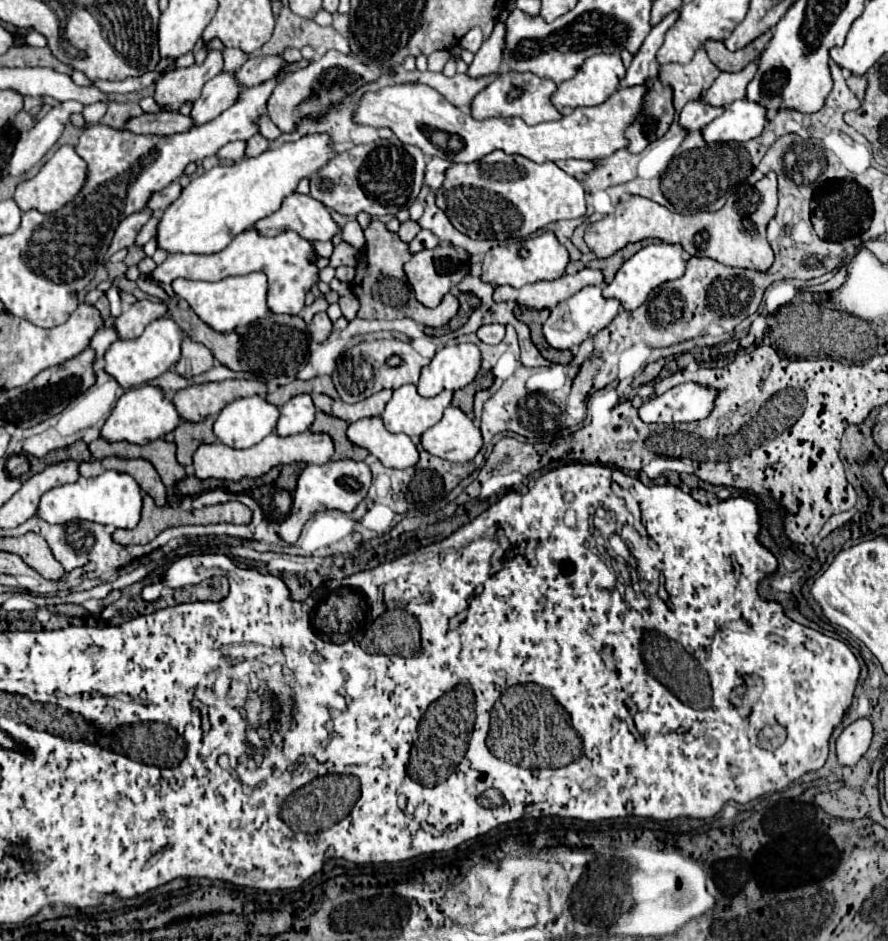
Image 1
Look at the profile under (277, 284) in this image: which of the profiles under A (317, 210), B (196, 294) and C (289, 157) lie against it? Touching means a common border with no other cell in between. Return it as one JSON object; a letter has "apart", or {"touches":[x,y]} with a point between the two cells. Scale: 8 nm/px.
{"A":{"touches":[281,233]},"B":{"touches":[230,276]},"C":{"touches":[212,252]}}

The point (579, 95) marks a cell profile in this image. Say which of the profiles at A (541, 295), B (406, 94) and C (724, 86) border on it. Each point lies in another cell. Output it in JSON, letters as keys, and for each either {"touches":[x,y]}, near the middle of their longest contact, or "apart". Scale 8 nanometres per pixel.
{"A":"apart","B":{"touches":[589,106]},"C":"apart"}

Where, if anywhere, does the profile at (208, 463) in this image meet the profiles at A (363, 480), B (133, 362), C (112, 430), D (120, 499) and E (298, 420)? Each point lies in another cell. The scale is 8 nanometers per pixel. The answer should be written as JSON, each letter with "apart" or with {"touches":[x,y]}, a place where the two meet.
{"A":{"touches":[318,464]},"B":"apart","C":"apart","D":"apart","E":{"touches":[291,434]}}

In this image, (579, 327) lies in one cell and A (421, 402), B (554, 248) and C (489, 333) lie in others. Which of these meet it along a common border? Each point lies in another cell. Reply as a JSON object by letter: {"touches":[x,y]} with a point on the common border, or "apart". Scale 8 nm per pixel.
{"A":"apart","B":"apart","C":"apart"}

